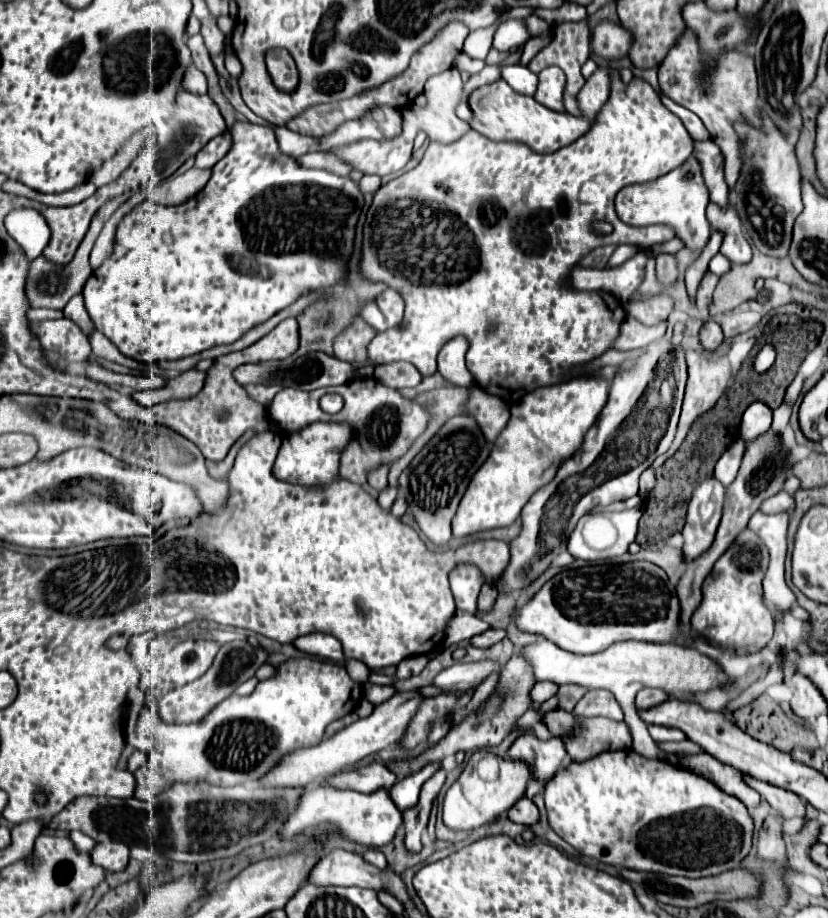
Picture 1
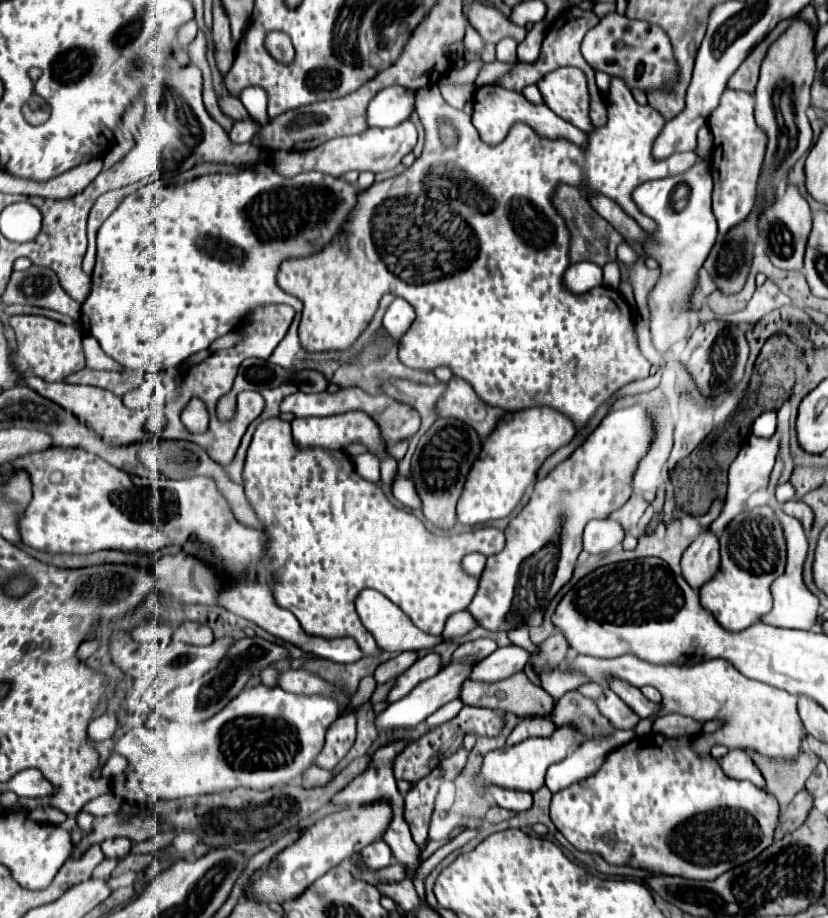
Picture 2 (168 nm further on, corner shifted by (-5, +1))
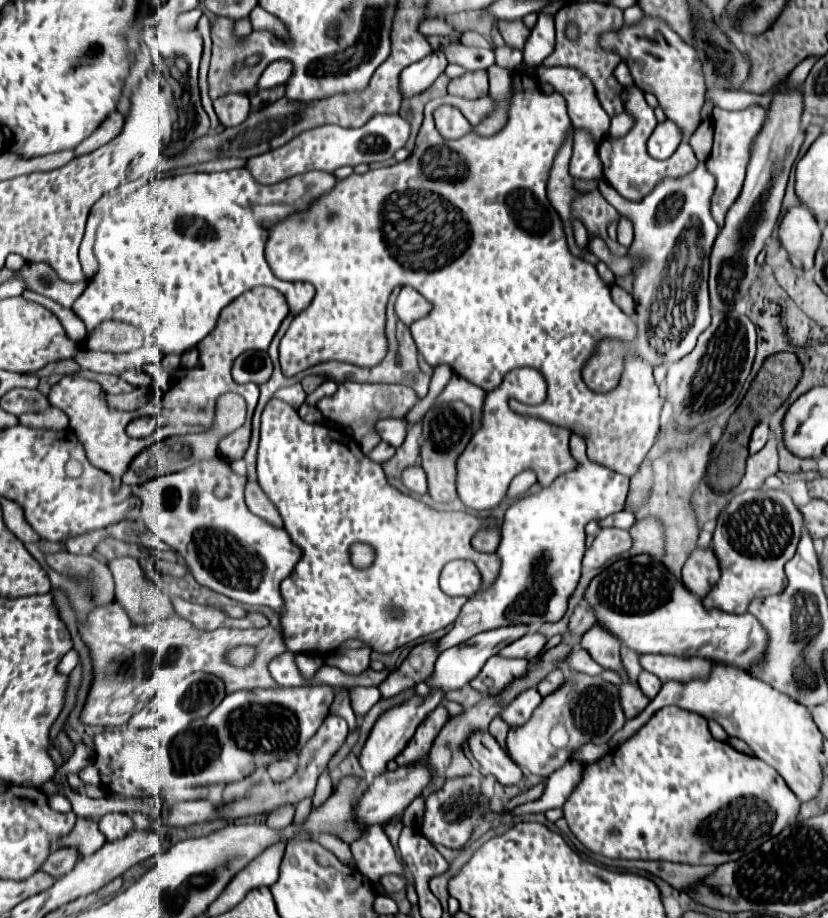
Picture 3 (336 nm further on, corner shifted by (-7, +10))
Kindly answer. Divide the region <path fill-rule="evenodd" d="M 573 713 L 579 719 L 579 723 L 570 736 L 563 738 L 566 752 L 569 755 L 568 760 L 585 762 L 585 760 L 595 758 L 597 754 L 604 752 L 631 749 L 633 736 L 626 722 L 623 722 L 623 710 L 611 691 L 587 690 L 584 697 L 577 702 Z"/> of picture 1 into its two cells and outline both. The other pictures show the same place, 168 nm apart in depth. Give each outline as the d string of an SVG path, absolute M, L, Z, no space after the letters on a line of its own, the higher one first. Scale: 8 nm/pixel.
M603 689L587 690L584 697L577 702L573 713L577 718L609 718L623 721L623 710L612 692Z
M603 717L578 719L572 734L563 738L568 760L585 762L604 752L631 749L633 736L626 722Z

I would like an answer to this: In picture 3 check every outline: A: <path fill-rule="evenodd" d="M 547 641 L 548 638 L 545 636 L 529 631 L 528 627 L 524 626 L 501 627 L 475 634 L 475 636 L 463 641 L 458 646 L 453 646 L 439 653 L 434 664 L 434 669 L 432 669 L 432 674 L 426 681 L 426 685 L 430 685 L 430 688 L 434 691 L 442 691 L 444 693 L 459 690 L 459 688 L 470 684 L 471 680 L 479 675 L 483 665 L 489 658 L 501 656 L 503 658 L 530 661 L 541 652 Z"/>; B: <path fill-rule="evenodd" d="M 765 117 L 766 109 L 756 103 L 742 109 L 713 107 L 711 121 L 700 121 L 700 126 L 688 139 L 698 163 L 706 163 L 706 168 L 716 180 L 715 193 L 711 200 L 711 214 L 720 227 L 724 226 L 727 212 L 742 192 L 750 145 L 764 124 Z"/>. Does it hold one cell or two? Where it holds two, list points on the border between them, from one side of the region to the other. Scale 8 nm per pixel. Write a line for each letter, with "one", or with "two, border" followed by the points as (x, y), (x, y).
A: two, border (529, 631), (508, 642), (496, 655)
B: two, border (711, 121), (713, 141), (706, 162)

